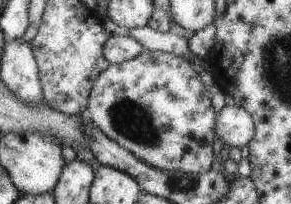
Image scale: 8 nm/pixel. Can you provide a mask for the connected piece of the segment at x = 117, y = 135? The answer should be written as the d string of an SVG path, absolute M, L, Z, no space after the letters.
M144 49L133 60L118 65L111 64L101 71L91 89L86 115L113 142L120 144L149 166L169 172L203 174L211 169L216 157L213 152L216 112L201 81L201 73L192 62L183 57Z

